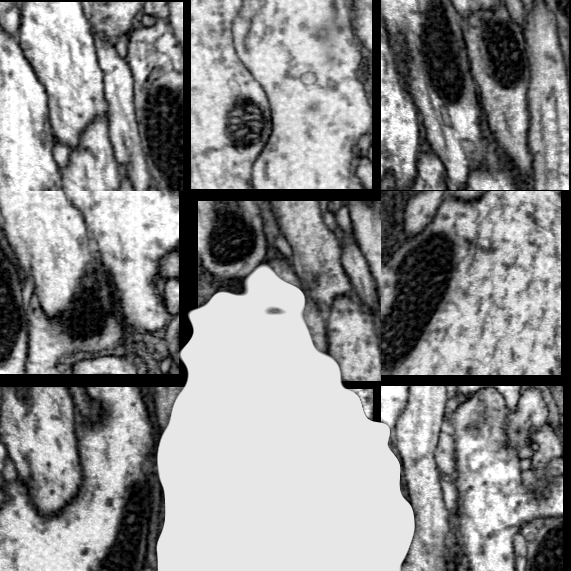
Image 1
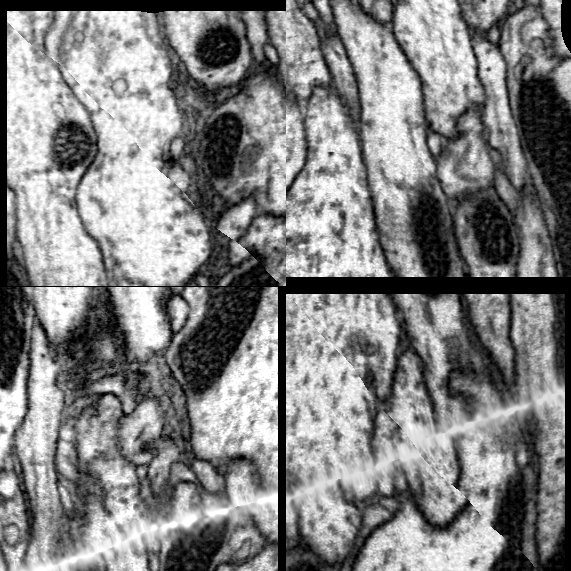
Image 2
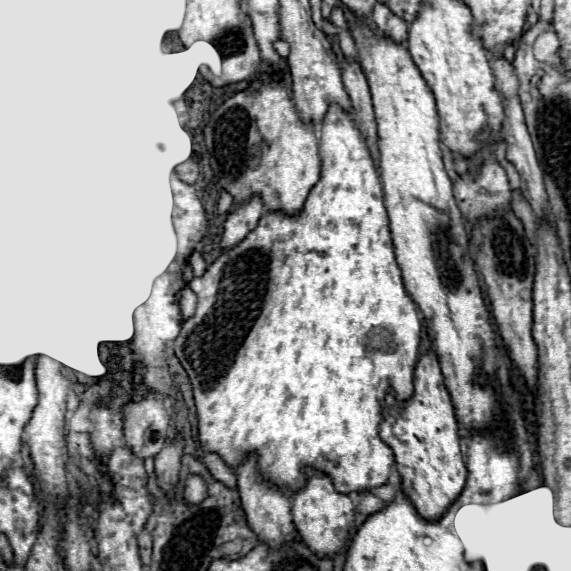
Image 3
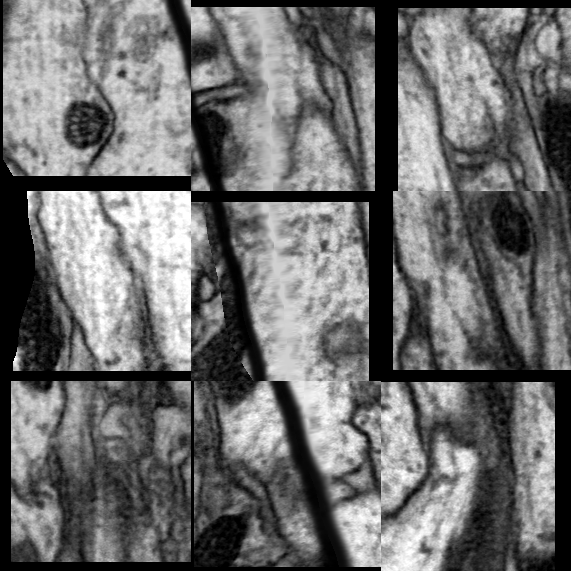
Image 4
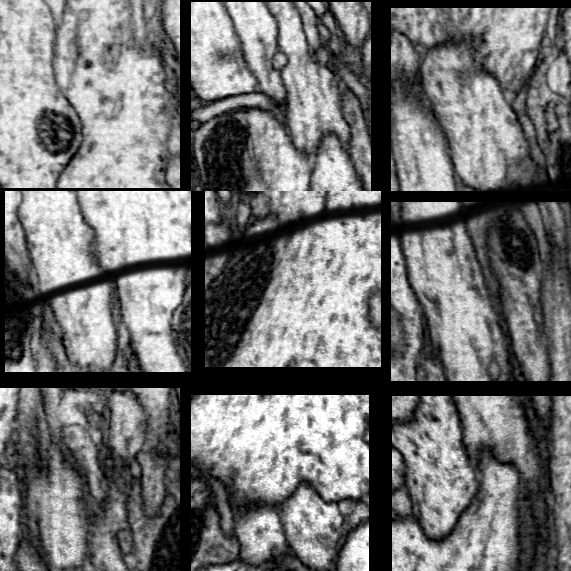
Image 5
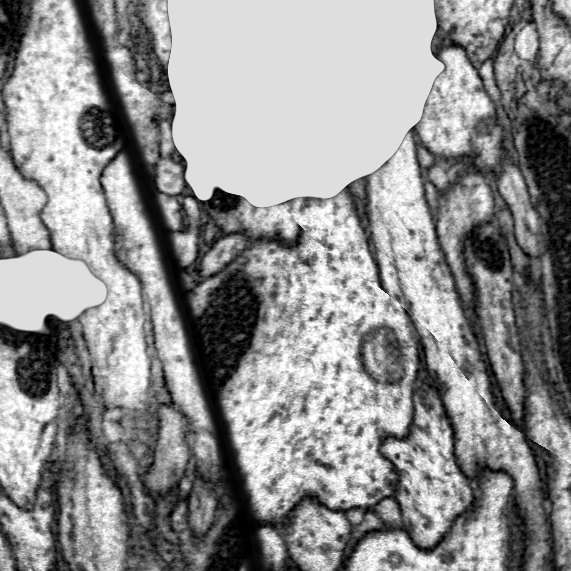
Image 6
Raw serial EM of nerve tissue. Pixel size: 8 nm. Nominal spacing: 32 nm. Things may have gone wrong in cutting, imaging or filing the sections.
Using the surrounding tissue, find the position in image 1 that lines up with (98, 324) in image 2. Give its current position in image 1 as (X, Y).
(96, 307)

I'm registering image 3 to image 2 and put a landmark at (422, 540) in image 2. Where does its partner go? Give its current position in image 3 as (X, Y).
(414, 527)

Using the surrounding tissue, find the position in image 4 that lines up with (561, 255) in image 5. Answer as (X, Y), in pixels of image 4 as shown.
(556, 237)

